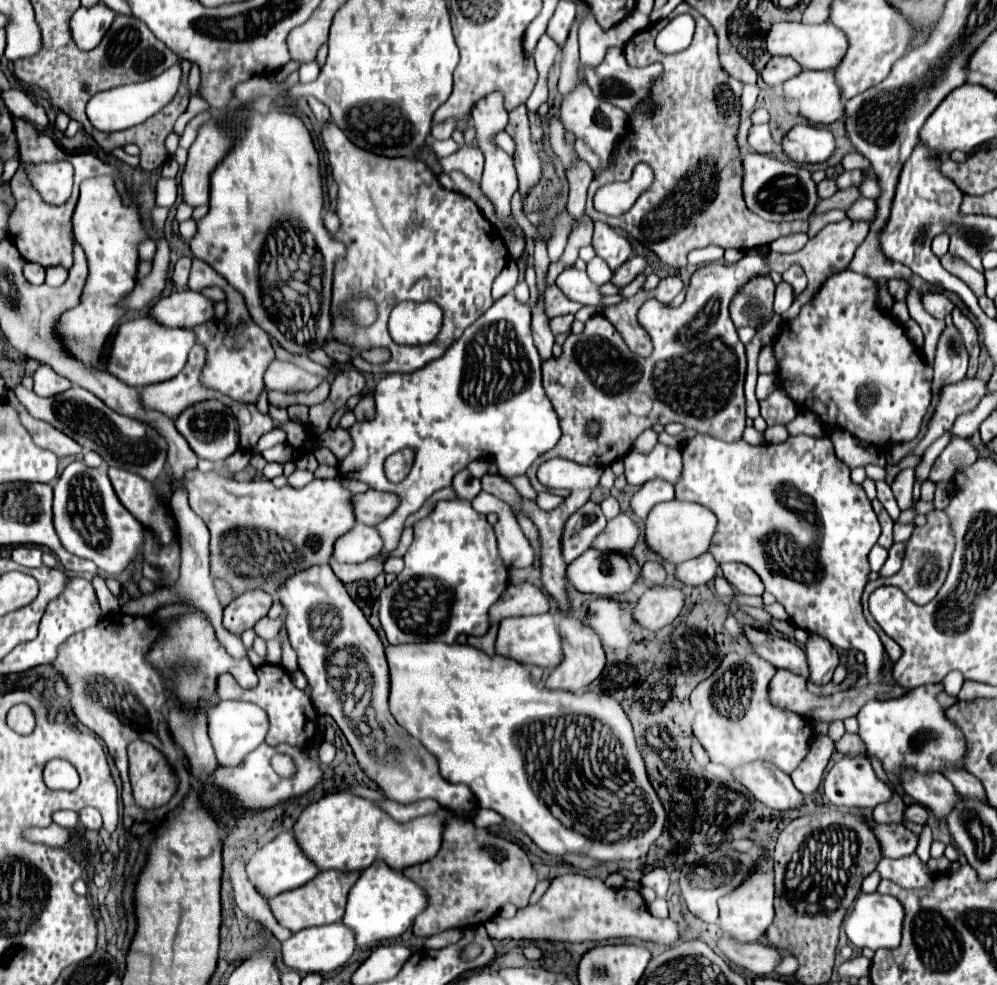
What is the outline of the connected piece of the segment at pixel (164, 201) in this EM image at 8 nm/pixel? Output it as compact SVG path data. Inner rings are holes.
M161 178L157 182L157 206L171 208L177 200L177 180L175 178Z

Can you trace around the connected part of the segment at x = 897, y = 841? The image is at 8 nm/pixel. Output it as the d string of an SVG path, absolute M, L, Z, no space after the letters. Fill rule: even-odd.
M865 818L869 828L873 830L875 838L879 840L881 854L887 858L903 858L915 852L917 848L917 834L909 832L903 824L877 824L873 818Z

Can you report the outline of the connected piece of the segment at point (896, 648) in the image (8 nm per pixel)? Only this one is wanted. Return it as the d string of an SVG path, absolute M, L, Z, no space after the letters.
M931 510L927 516L925 516L925 524L923 526L917 526L911 534L911 538L907 540L907 548L905 548L905 556L903 556L903 566L897 574L893 574L891 578L879 578L875 582L869 582L867 588L863 590L863 596L861 596L861 604L863 604L863 612L865 612L865 618L867 622L873 626L873 629L878 633L881 642L883 642L883 648L889 656L891 662L897 662L901 658L901 646L895 642L895 640L889 638L883 632L878 624L873 622L869 610L867 610L867 600L869 600L869 594L879 588L879 586L897 586L901 588L907 598L911 598L913 602L917 604L927 604L929 600L935 598L935 594L939 592L939 588L943 586L945 582L945 576L949 572L949 562L951 562L951 552L955 550L955 536L951 536L951 522L947 518L947 514L943 510Z

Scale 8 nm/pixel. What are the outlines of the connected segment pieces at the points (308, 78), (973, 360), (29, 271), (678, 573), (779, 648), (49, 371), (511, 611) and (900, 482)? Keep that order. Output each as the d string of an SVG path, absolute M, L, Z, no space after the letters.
M317 62L303 64L303 66L299 68L299 82L301 82L301 84L313 82L313 80L317 78L317 74L319 74L319 66L317 66Z
M955 308L953 310L953 322L955 326L961 330L963 334L963 340L965 340L965 346L970 353L970 360L967 370L967 376L974 377L978 370L978 356L981 352L981 340L979 340L979 330L977 326L965 316L965 312L961 308Z
M27 262L25 268L23 268L23 274L31 284L43 284L45 282L45 268L39 266L39 264Z
M705 552L703 556L697 556L693 560L679 564L675 568L675 578L679 582L683 582L685 586L701 586L715 578L717 568L719 568L719 564L715 562L715 558L709 552Z
M743 626L743 632L745 632L745 638L751 644L753 652L759 654L761 658L765 658L769 664L773 664L775 668L785 668L789 672L797 672L799 676L809 678L809 668L807 668L803 648L799 648L797 644L793 644L787 638L779 638L765 630L755 630L751 626Z
M41 364L37 368L37 372L33 374L33 380L35 380L35 394L47 398L47 396L57 396L59 392L65 392L67 388L71 388L71 382L63 376L59 376L53 368Z
M525 582L519 586L509 586L503 596L491 606L491 626L499 624L503 618L511 616L535 616L549 612L549 602L539 588Z
M905 468L905 470L901 470L897 474L897 478L891 484L895 500L897 500L901 510L909 510L911 508L911 490L913 490L913 484L915 484L915 476L913 474L915 472L911 468Z

